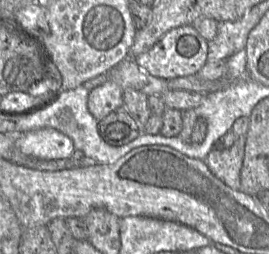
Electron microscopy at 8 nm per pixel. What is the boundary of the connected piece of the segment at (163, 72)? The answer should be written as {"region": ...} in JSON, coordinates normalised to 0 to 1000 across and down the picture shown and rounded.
{"region":[[[673,102],[625,122],[558,197],[498,228],[532,280],[569,303],[639,307],[732,295],[770,248],[773,161],[714,102]]]}

